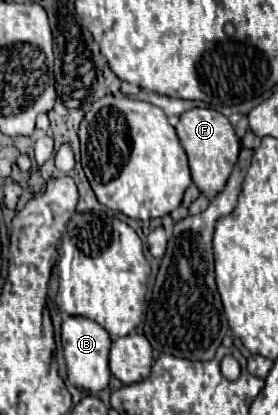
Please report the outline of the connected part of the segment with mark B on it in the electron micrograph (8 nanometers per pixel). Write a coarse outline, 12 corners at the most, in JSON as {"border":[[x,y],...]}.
{"border":[[65,316],[67,378],[93,394],[109,386],[111,338],[83,316]]}

